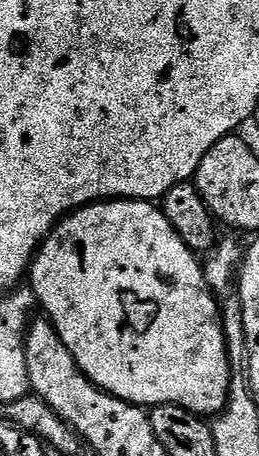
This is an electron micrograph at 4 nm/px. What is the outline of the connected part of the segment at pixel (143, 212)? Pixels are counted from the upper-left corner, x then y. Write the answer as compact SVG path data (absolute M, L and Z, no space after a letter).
M120 198L98 200L95 204L88 204L75 212L68 213L58 220L56 226L49 231L49 235L42 240L33 263L29 266L27 284L37 296L40 311L52 324L59 338L63 338L63 346L71 350L71 358L75 358L81 373L95 387L110 392L112 396L125 400L128 404L144 406L149 410L156 408L158 404L174 404L183 406L183 410L194 412L202 418L213 418L225 411L234 369L229 363L229 346L225 343L225 327L221 325L219 300L210 289L198 253L190 250L183 242L183 238L175 234L175 226L167 222L164 212L156 203L148 200L122 200Z

